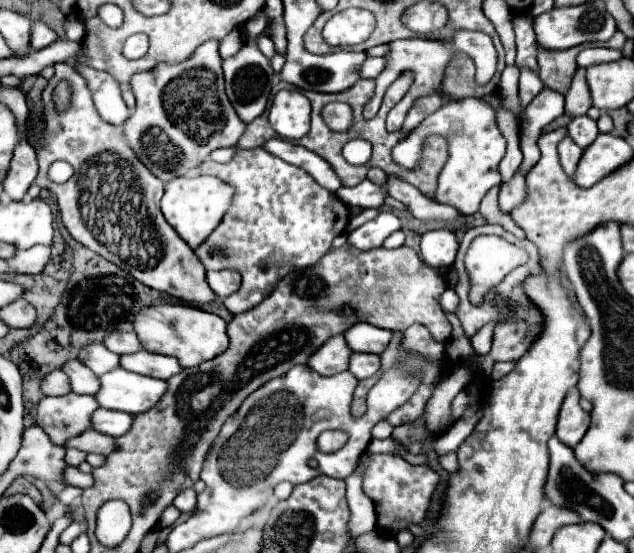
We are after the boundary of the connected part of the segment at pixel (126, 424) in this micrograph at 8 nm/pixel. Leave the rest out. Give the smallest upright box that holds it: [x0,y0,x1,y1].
[92,409,134,437]

